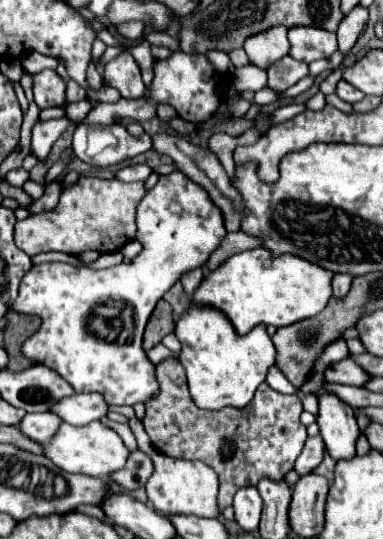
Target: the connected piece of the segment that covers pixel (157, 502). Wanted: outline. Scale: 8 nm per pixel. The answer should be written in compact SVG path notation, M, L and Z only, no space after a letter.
M131 419L129 427L133 429L133 433L137 437L139 449L143 453L147 453L155 463L155 473L151 475L151 479L145 485L147 497L149 497L151 505L155 507L155 511L161 515L195 515L195 517L217 519L221 515L221 511L217 505L217 485L219 483L217 483L215 471L201 461L173 459L173 457L167 457L163 453L157 453L157 449L153 449L149 435L145 433L139 419Z

